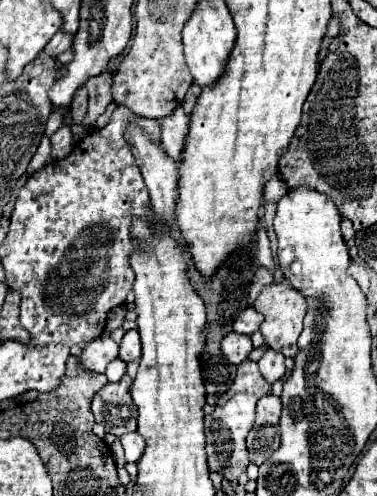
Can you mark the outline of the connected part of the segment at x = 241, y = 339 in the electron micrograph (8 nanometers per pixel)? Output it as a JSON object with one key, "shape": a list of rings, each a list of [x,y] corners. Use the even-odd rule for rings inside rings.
{"shape":[[[230,332],[224,340],[222,340],[222,354],[232,362],[232,364],[240,364],[248,358],[248,354],[252,352],[252,340],[244,334],[236,334]]]}

